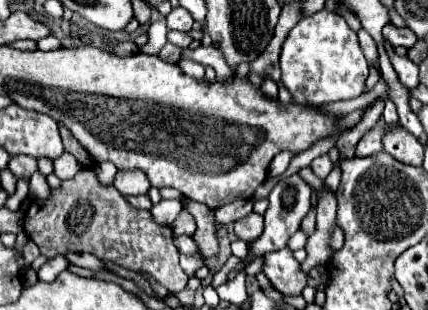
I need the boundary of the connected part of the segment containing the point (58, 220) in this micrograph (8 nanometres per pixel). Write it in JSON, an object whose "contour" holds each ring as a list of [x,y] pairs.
{"contour":[[[93,170],[77,172],[71,180],[65,180],[61,188],[51,190],[47,200],[31,200],[23,228],[47,258],[65,252],[91,252],[101,260],[149,274],[173,294],[187,286],[189,276],[179,266],[173,230],[155,224],[147,210],[131,208],[115,186],[101,186]]]}

